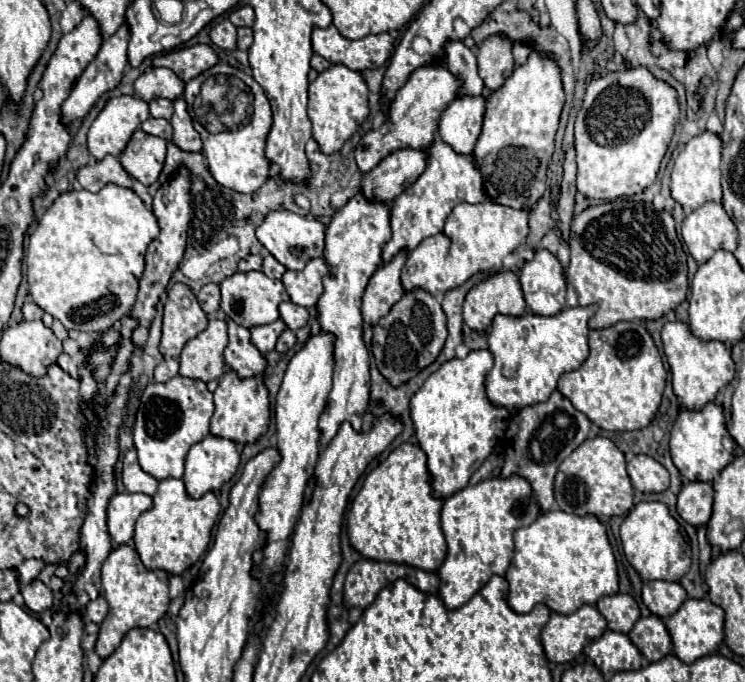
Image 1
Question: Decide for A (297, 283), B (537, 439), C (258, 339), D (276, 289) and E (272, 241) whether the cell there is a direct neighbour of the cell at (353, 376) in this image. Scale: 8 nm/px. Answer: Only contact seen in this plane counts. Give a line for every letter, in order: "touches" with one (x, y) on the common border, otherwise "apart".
A: touches (322, 278)
B: apart
C: apart
D: apart
E: touches (323, 242)

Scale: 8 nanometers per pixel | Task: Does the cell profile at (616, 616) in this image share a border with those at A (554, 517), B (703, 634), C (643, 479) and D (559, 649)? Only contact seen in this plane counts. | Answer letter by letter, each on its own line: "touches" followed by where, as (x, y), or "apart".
A: touches (607, 595)
B: apart
C: apart
D: touches (602, 615)

